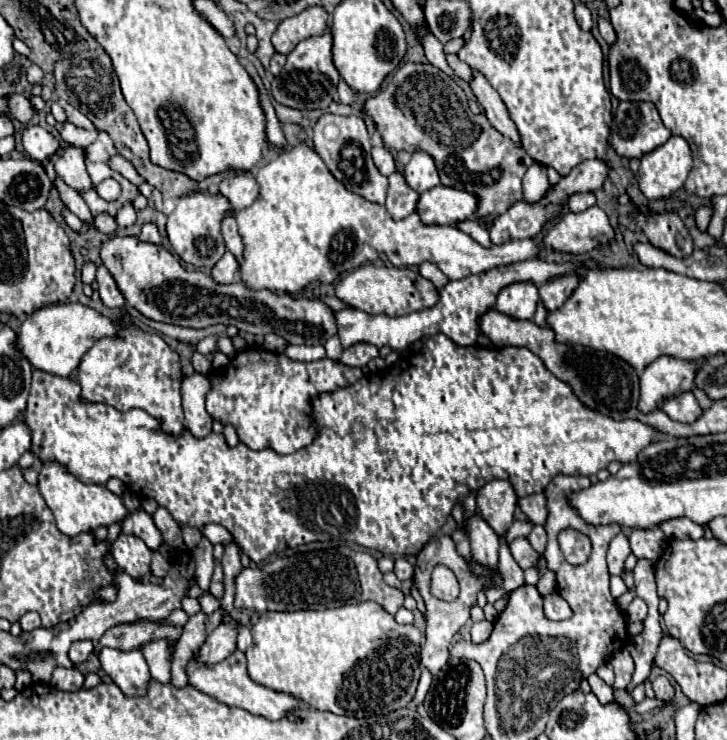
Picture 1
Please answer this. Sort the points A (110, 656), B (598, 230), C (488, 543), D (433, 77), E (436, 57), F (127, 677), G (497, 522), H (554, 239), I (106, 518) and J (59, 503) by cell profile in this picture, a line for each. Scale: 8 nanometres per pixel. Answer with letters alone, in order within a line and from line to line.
A F
B H
C
D
E
G
I J

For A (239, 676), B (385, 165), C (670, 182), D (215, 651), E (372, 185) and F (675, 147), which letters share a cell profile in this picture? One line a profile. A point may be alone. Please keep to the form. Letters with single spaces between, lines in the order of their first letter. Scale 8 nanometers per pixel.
A
B
C F
D
E

